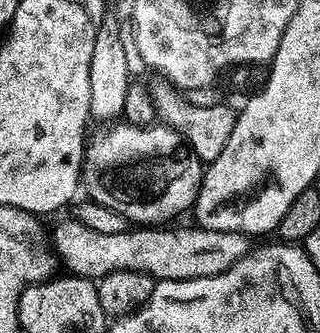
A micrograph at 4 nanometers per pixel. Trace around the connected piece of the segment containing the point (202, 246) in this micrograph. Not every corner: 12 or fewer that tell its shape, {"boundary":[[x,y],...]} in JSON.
{"boundary":[[56,223],[68,274],[208,277],[251,247],[239,232],[151,223],[105,235]]}

